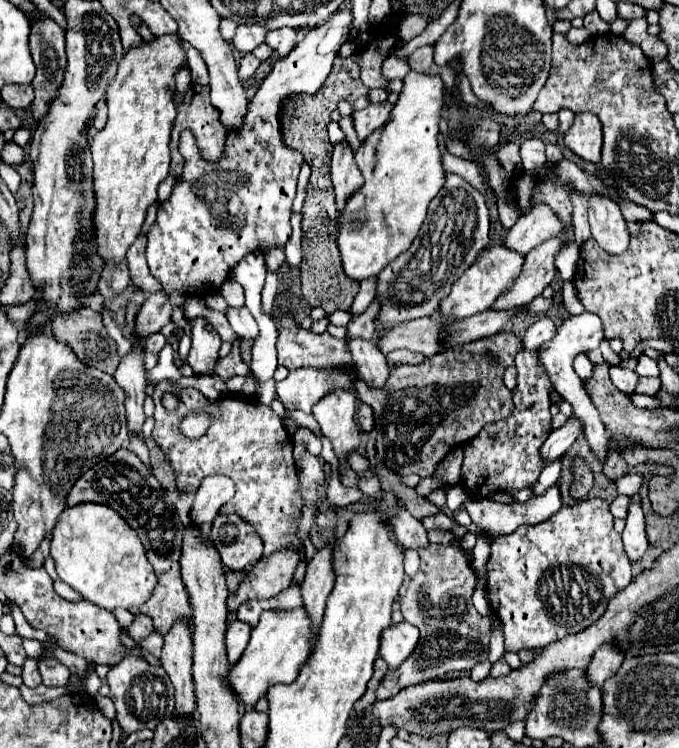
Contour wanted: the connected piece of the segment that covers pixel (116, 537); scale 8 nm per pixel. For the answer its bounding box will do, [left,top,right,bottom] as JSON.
[52,504,156,608]

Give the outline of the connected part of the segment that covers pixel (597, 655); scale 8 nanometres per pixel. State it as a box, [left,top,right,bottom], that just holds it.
[588,644,622,686]

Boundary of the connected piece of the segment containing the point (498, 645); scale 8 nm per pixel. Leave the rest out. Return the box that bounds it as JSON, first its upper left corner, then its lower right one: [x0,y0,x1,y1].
[488,628,504,664]

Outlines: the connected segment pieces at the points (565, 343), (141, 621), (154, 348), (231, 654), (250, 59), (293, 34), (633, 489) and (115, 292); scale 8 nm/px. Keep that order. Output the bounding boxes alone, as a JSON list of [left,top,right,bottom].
[[538,310,608,466],[126,614,154,642],[146,332,168,354],[226,620,250,666],[238,54,260,82],[266,28,298,56],[616,474,643,496],[98,262,130,300]]

